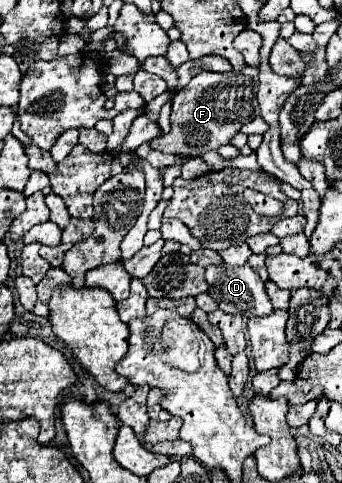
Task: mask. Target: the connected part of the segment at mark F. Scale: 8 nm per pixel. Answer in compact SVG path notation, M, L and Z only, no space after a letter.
M246 65L242 71L196 75L186 87L174 93L172 99L172 131L154 139L150 145L162 153L174 153L180 157L200 157L206 151L218 151L218 147L232 141L250 115L258 115L256 101L256 75L258 69Z

